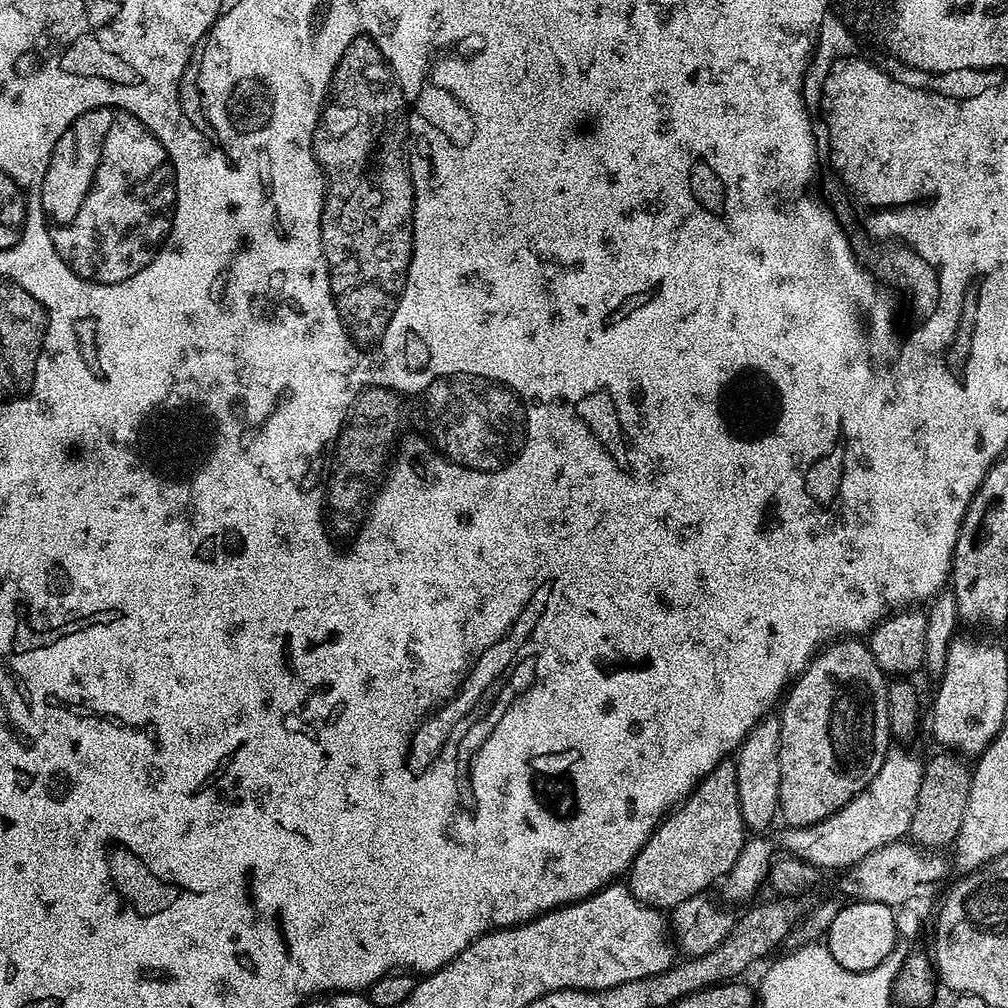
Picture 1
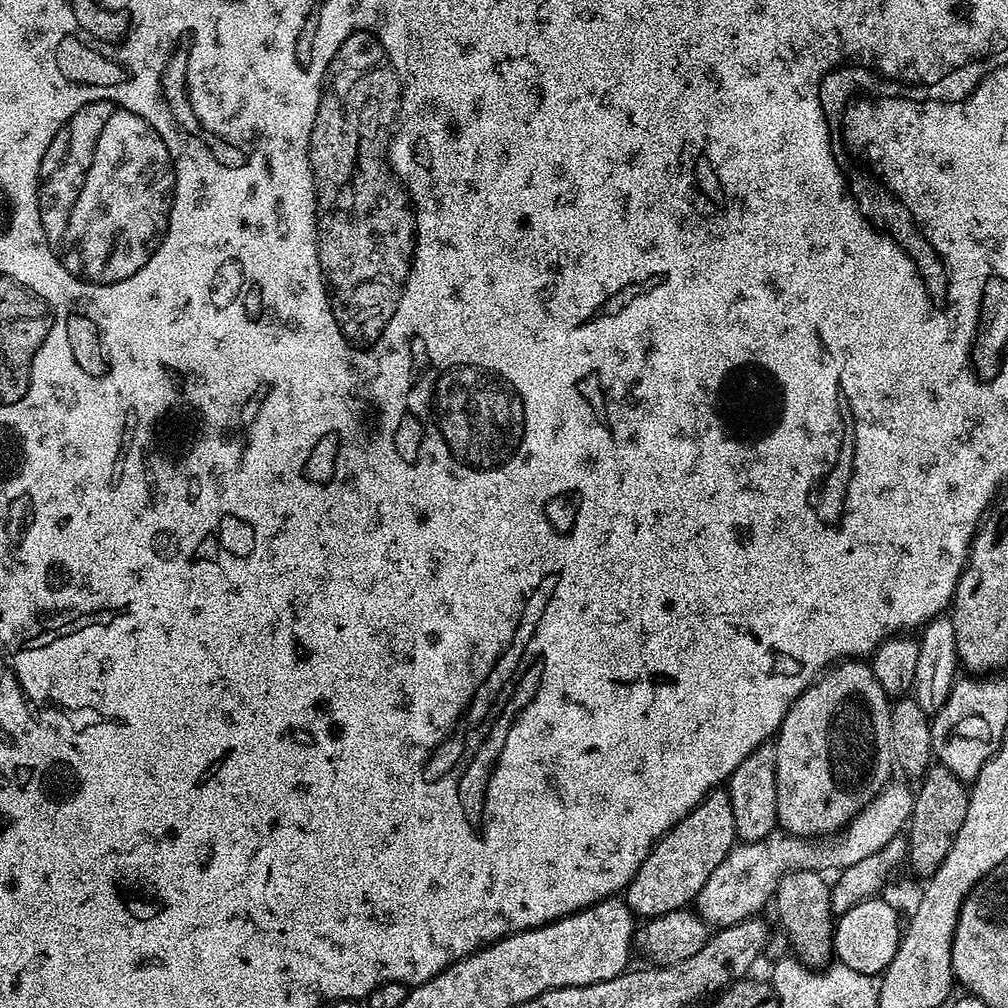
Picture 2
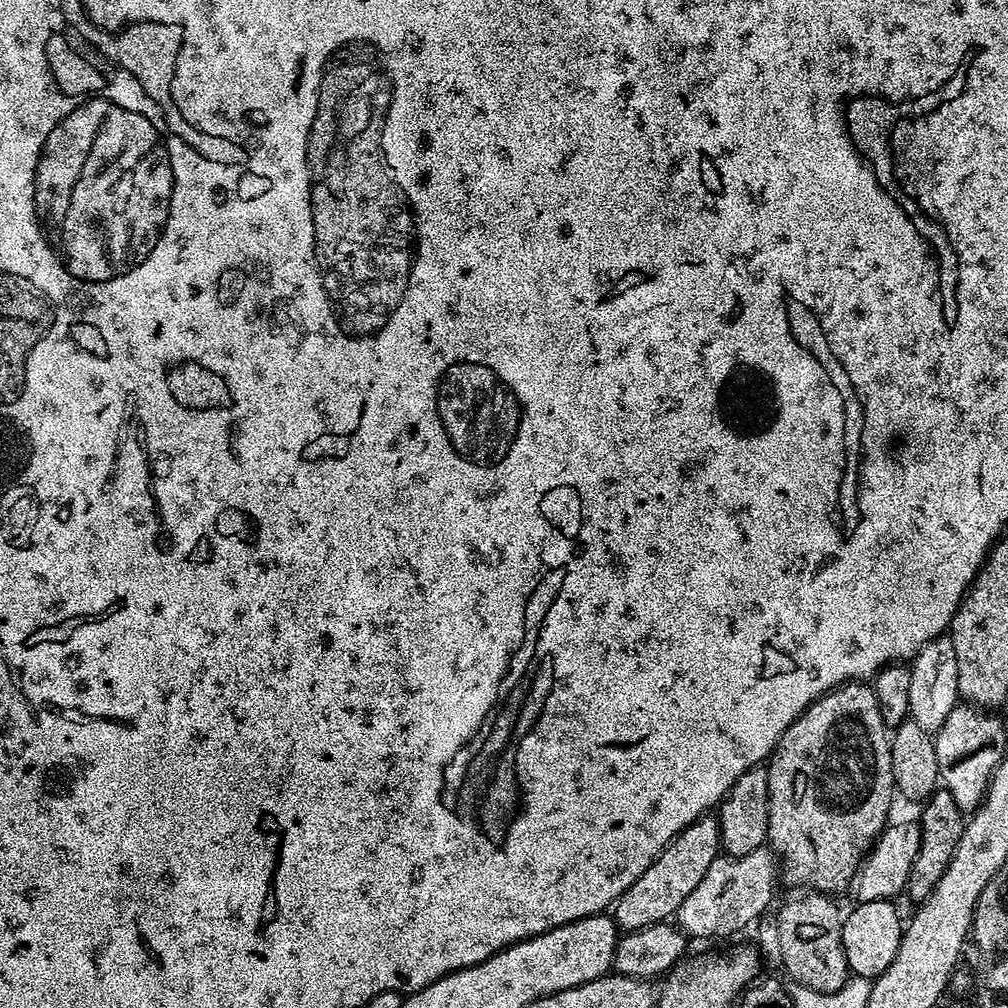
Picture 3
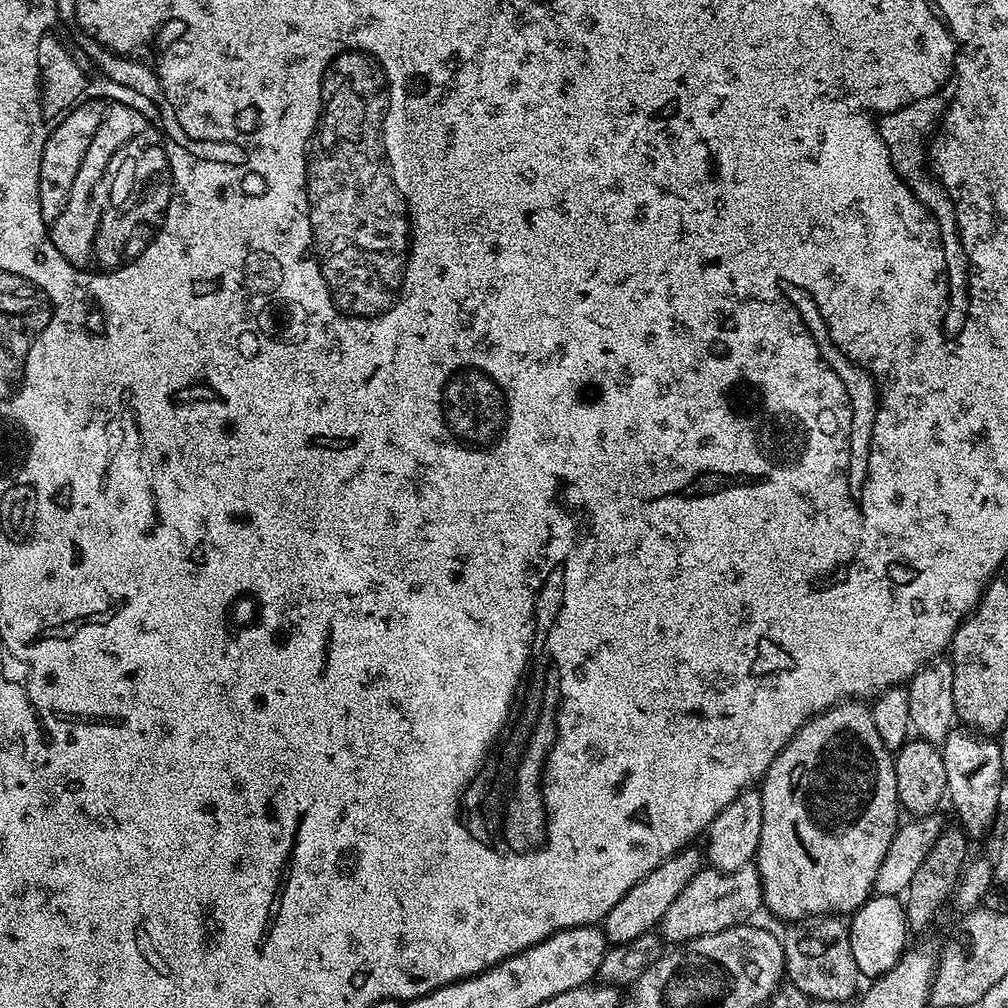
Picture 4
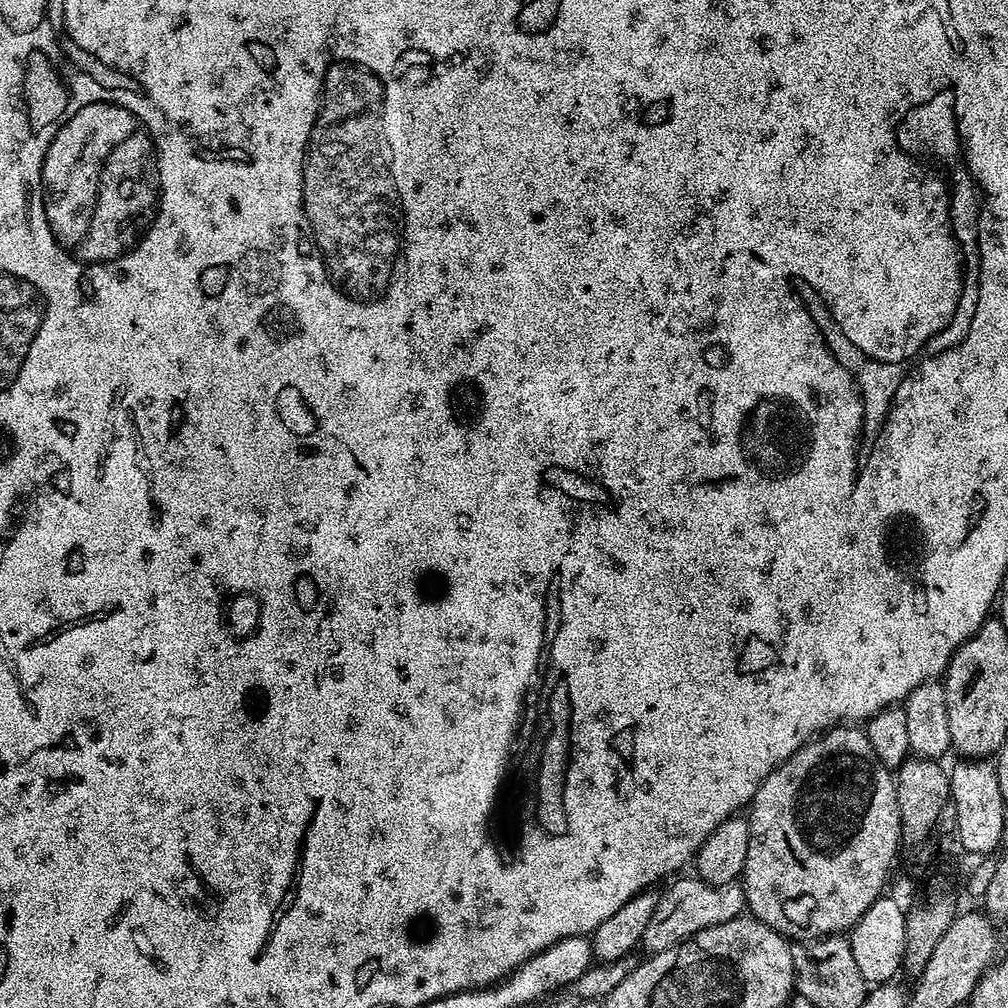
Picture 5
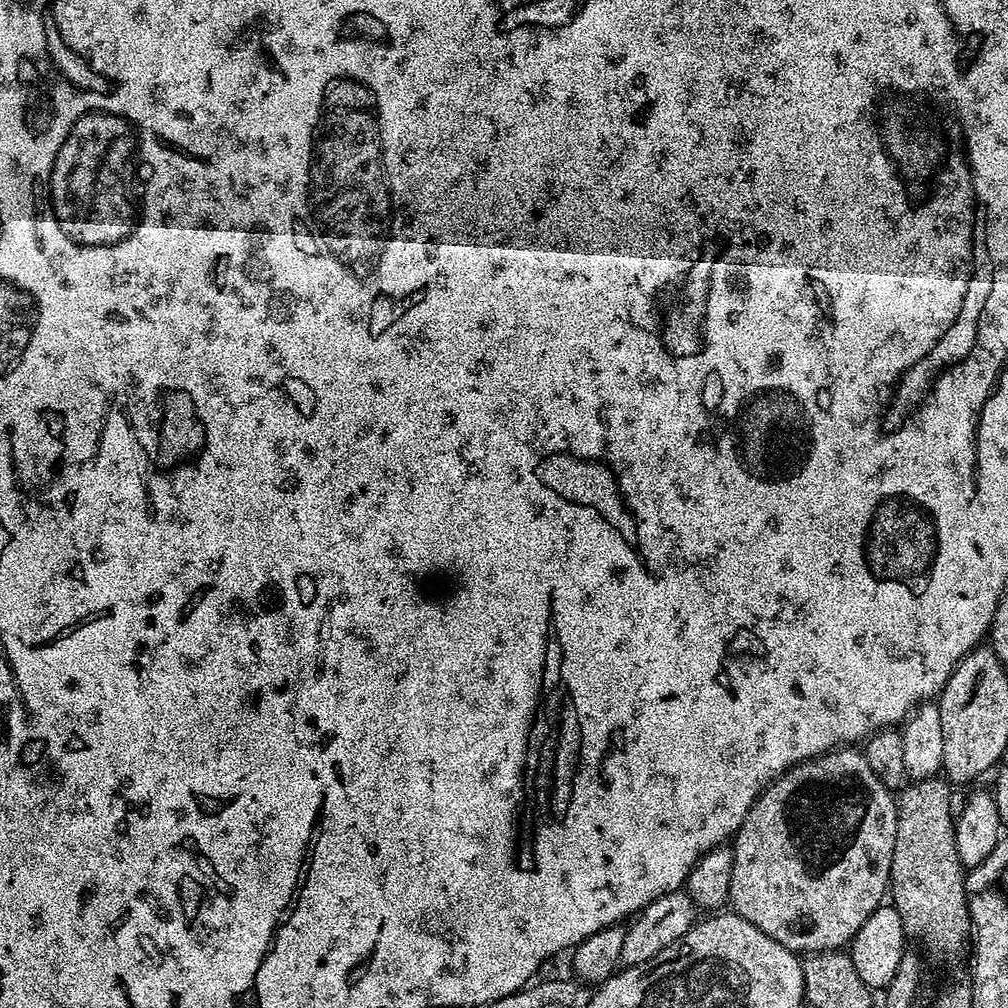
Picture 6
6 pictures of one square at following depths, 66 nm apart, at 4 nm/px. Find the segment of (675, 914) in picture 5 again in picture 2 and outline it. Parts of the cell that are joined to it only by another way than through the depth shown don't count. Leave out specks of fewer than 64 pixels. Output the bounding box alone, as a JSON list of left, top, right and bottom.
[694,782,913,929]

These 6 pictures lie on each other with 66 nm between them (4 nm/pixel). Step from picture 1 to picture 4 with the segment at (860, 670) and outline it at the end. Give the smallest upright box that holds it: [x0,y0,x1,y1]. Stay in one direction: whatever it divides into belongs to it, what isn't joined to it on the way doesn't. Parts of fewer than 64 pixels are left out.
[754,702,902,922]

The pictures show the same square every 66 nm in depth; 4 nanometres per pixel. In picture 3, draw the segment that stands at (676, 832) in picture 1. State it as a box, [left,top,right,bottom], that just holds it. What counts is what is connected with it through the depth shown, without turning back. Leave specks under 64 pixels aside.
[614,814,720,933]

